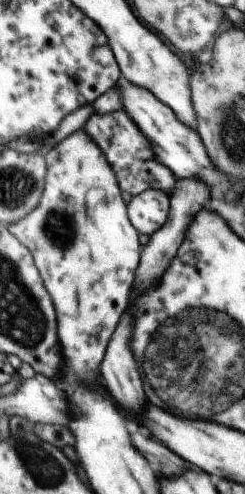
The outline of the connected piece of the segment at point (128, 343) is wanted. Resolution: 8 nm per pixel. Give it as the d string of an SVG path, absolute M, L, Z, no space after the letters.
M128 311L128 315L122 317L116 329L116 335L110 341L108 359L104 359L102 363L102 371L104 371L104 383L112 391L112 395L128 411L136 411L138 417L138 411L146 403L146 391L138 363L132 353L134 327L136 327L136 315Z

